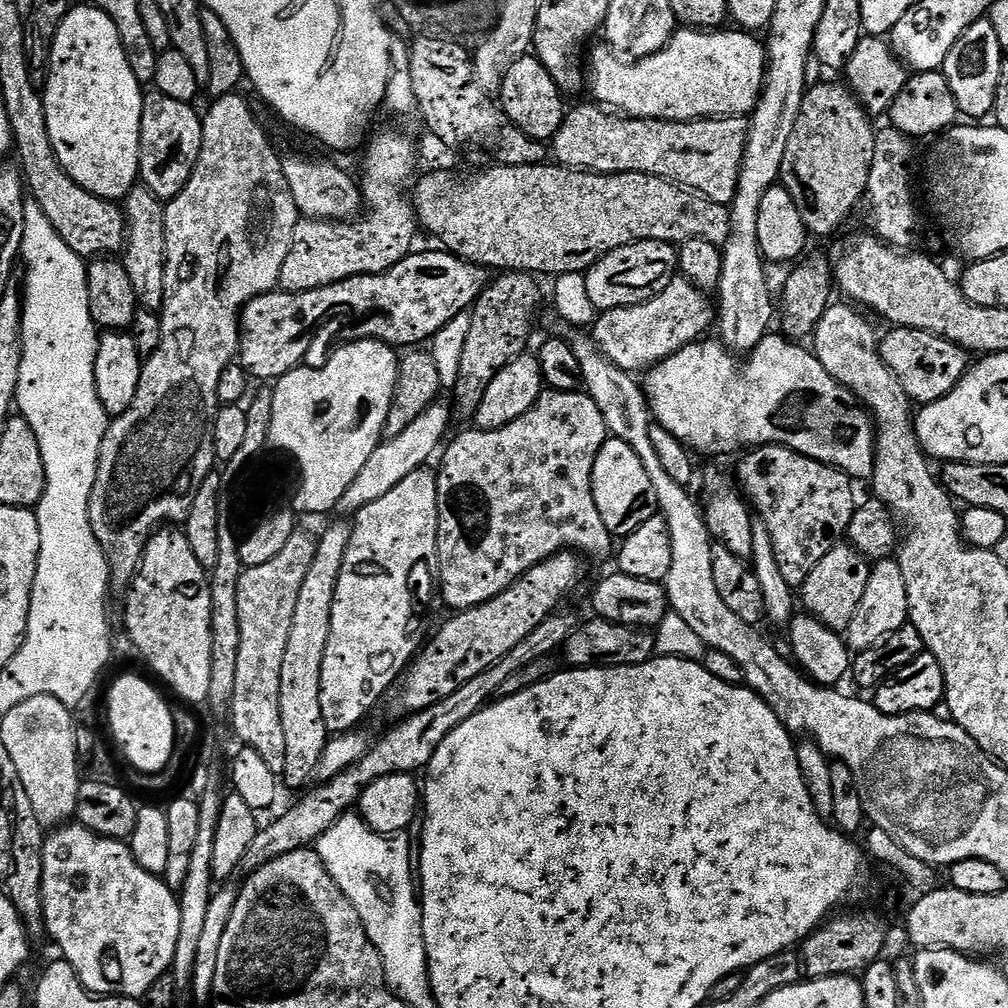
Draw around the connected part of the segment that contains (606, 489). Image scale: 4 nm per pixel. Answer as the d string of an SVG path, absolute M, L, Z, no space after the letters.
M615 438L604 441L594 462L592 489L594 506L598 506L598 514L602 514L602 522L606 522L606 530L610 530L613 538L634 534L634 530L638 530L642 522L650 522L650 518L657 515L658 498L654 494L650 477L646 474L646 466L642 466L638 454L634 454L634 450L626 446L626 442Z

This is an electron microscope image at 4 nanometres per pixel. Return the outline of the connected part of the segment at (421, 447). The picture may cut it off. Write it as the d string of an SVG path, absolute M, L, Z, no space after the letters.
M443 402L431 404L426 411L418 414L418 418L414 418L414 422L410 422L410 426L406 426L406 430L402 430L402 434L398 434L398 438L385 439L377 446L374 454L370 454L366 466L362 466L358 478L350 482L350 490L342 494L338 505L339 511L349 512L349 514L361 512L366 506L370 506L370 502L378 502L378 498L390 494L390 490L394 490L394 486L398 486L402 478L407 478L410 474L414 474L414 470L425 467L429 463L428 459L436 451L436 455L441 451L449 435L448 423L454 420L453 409L447 403L445 404Z

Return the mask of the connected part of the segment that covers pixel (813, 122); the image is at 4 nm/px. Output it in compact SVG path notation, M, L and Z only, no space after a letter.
M822 82L805 91L780 171L781 185L798 208L811 235L828 236L865 197L874 162L877 129L845 83Z

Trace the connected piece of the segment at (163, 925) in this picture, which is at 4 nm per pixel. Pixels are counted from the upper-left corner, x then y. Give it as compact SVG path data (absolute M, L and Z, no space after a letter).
M69 822L53 831L45 839L42 854L42 906L44 907L44 926L47 935L52 935L54 943L60 947L59 955L68 961L68 965L78 974L78 978L89 992L98 996L131 996L133 998L147 997L150 986L162 978L162 974L170 971L174 962L174 950L178 950L178 930L180 929L180 902L177 893L164 883L163 879L138 866L131 847L123 840L106 838L91 832L78 822Z

